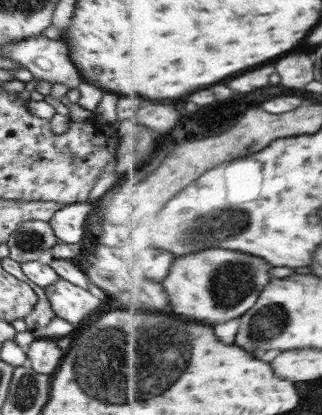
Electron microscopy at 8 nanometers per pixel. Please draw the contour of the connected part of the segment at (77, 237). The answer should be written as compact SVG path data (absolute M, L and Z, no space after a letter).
M84 201L64 205L49 220L57 240L64 244L82 243L86 232L91 229L88 218L92 205Z

